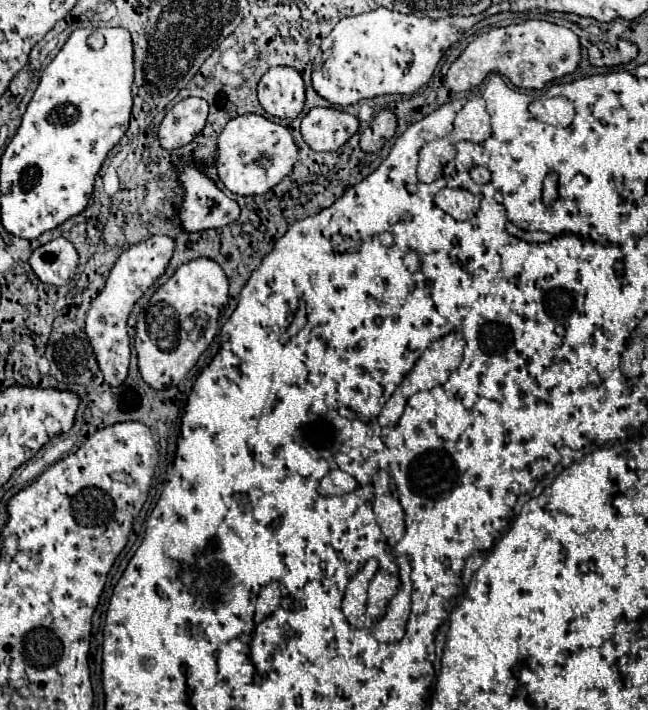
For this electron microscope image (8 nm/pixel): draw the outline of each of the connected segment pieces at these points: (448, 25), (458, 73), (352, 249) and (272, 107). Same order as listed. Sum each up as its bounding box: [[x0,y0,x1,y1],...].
[[312,7,484,105],[446,21,580,93],[332,235,360,253],[258,67,304,119]]

